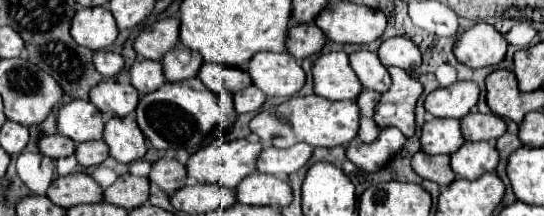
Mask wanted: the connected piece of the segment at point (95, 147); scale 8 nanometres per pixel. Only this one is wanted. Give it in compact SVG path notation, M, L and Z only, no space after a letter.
M87 141L87 143L79 143L75 157L79 161L79 165L83 167L95 167L101 165L107 157L109 157L109 147L105 141Z

